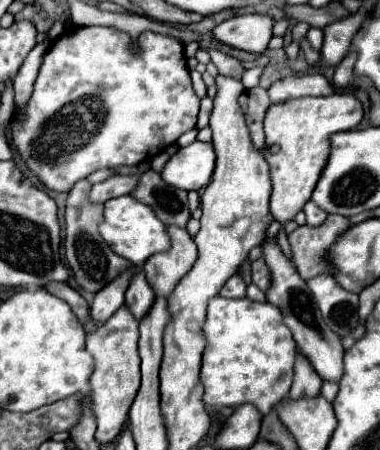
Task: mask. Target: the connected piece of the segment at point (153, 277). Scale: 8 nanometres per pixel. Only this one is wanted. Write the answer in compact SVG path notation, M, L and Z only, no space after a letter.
M171 226L169 236L171 250L165 254L153 254L153 258L143 264L151 290L163 298L169 298L177 282L193 268L197 260L197 246L187 230L177 230L177 226Z

